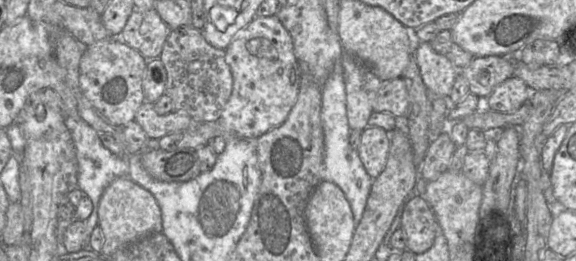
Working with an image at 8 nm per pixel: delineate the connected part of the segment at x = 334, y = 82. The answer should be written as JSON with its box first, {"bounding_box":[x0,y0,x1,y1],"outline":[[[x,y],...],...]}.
{"bounding_box":[321,61,373,226],"outline":[[[340,61],[334,67],[322,84],[321,89],[321,123],[324,133],[324,160],[322,166],[322,180],[335,183],[345,194],[350,204],[354,223],[357,226],[362,219],[367,199],[369,197],[373,179],[367,174],[358,151],[350,146],[350,127],[346,112],[346,91],[343,78],[343,68]]]}

